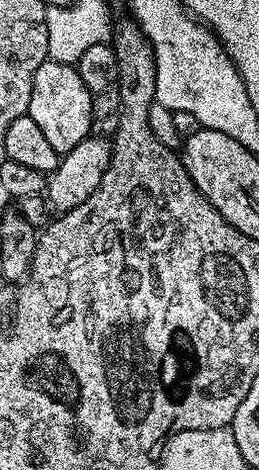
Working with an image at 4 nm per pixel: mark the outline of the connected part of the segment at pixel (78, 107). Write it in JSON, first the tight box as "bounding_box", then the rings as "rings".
{"bounding_box":[27,61,92,153],"rings":[[[49,61],[41,65],[38,73],[34,73],[34,89],[30,93],[27,115],[37,123],[38,129],[42,129],[46,141],[50,141],[56,151],[65,153],[90,135],[92,96],[92,91],[86,89],[73,64]]]}

